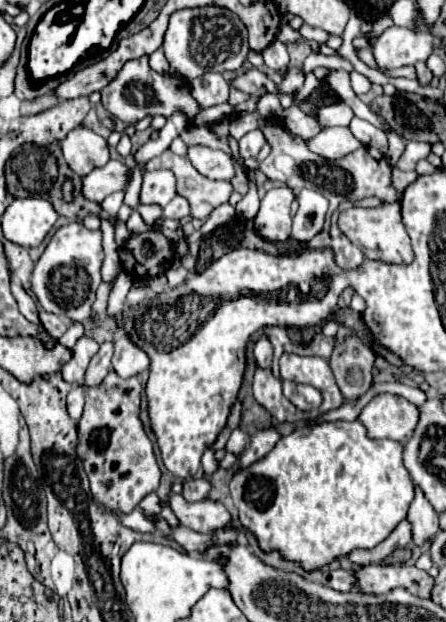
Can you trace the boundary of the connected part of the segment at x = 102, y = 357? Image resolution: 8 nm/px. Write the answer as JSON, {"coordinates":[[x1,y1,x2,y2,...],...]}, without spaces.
{"coordinates":[[111,341,101,343,99,353,91,359,91,365,85,373,85,385,87,387,95,387,95,385,99,385,99,381,103,381,103,377,111,369,111,357,113,357,113,343]]}

